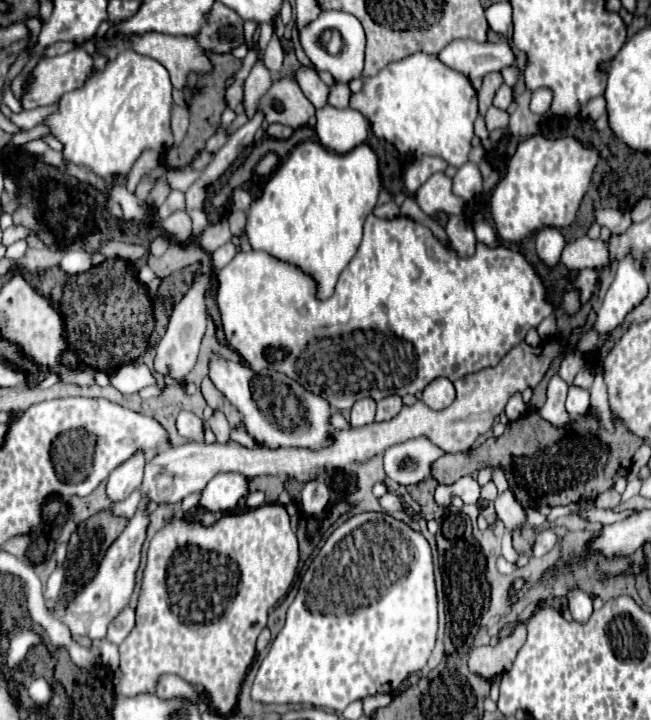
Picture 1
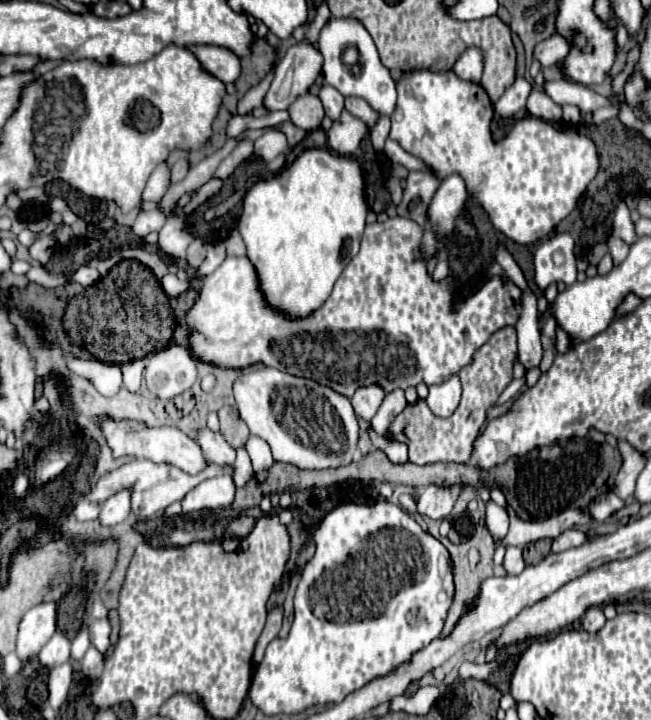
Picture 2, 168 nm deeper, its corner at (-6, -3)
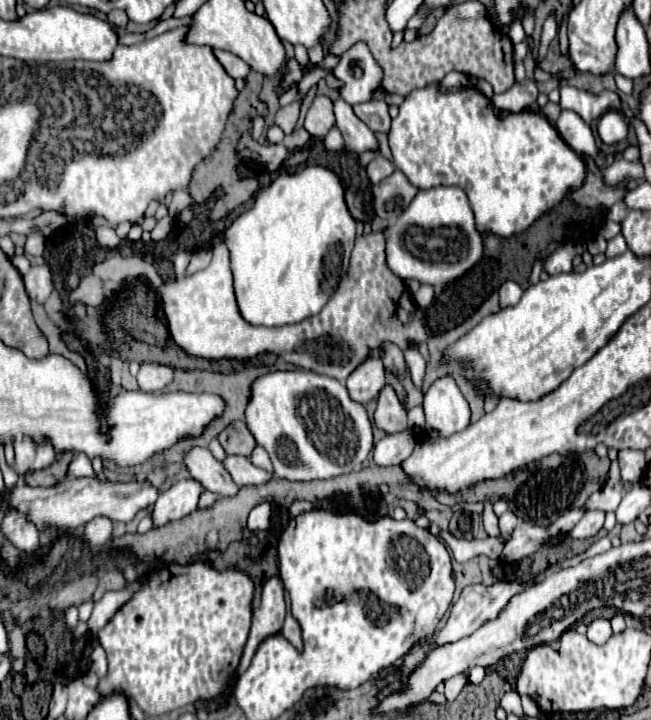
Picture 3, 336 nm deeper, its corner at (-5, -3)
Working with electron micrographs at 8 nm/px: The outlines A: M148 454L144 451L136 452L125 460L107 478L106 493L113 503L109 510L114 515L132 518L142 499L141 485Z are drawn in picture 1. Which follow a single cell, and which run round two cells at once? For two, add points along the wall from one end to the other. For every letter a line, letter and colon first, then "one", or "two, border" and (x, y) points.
A: two, border (140, 489), (136, 487), (124, 499), (113, 503)

